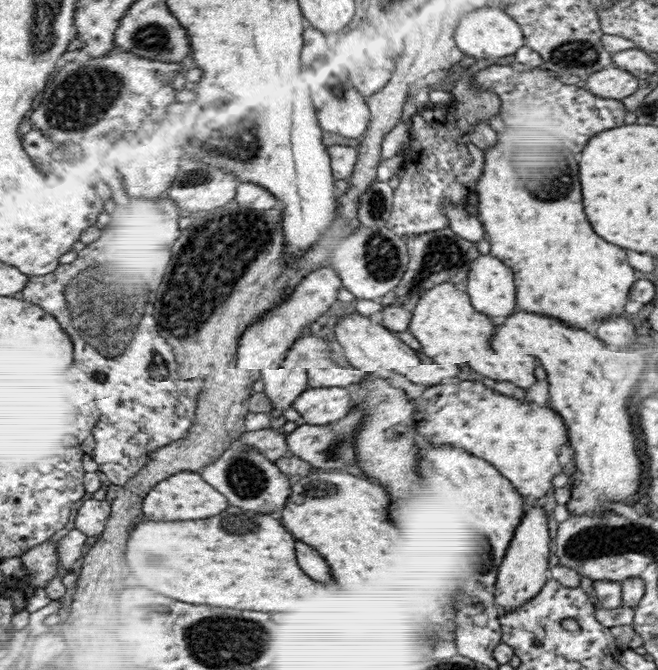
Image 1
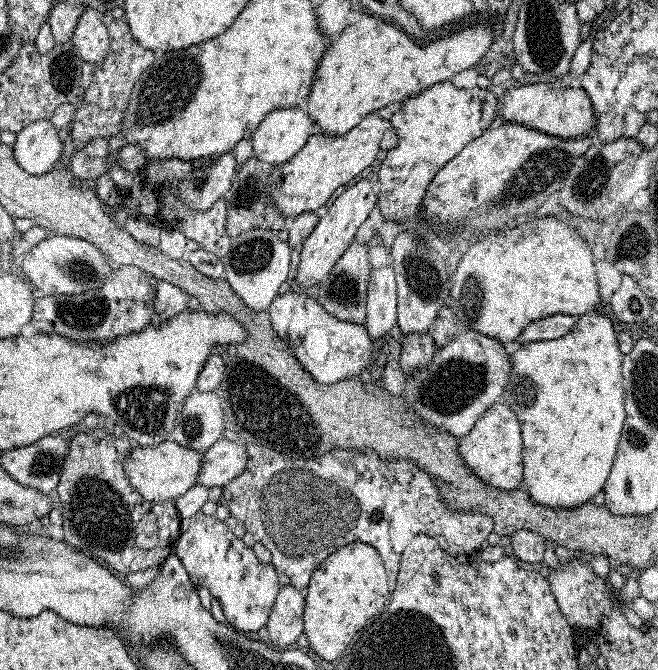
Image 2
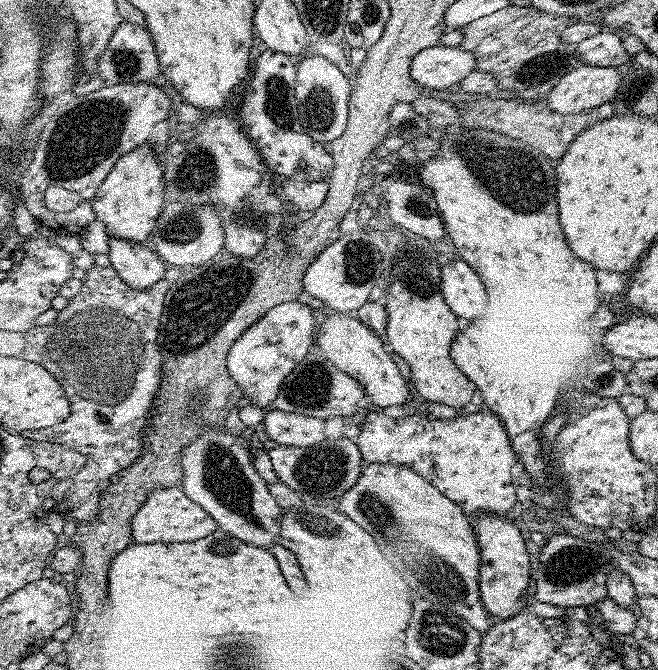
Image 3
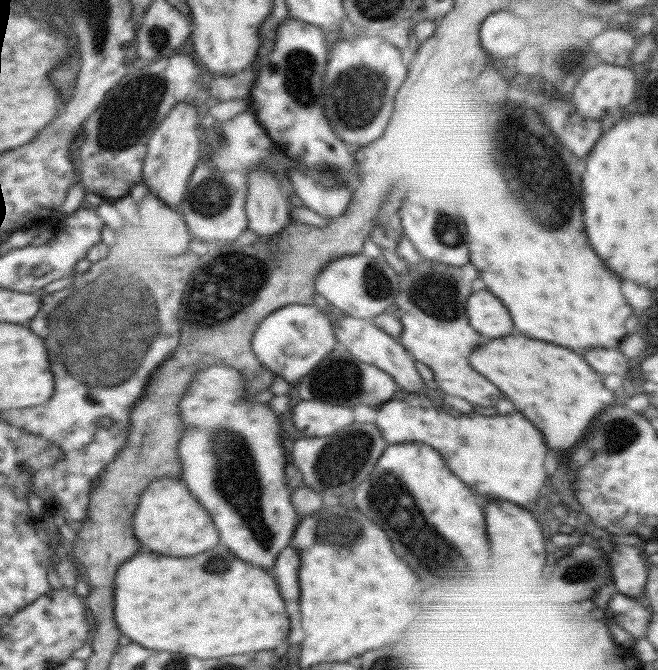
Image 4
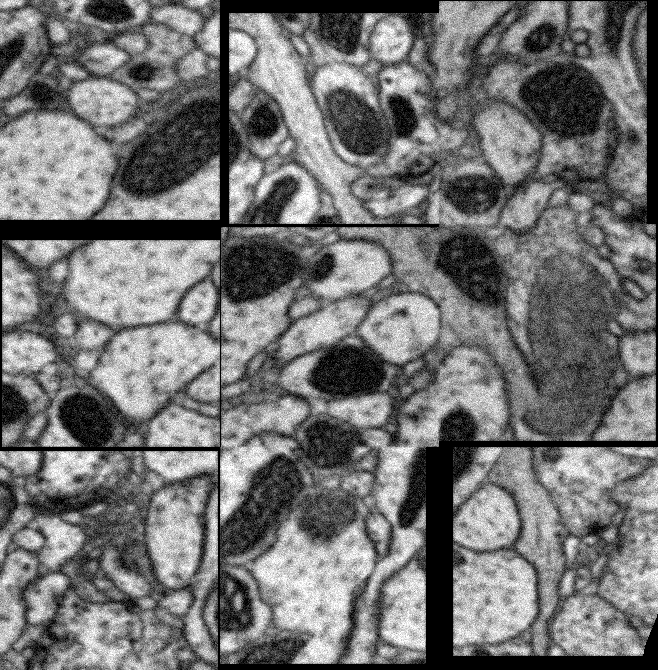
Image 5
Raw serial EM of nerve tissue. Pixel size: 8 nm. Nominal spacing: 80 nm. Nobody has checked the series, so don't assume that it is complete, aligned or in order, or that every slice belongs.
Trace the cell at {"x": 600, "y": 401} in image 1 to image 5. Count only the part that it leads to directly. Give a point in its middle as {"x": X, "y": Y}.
{"x": 140, "y": 369}

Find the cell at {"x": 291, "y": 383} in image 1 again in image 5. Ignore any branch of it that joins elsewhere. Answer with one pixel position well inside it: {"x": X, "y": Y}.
{"x": 402, "y": 326}

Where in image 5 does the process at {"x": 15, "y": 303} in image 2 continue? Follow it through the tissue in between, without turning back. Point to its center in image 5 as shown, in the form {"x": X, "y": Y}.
{"x": 388, "y": 41}

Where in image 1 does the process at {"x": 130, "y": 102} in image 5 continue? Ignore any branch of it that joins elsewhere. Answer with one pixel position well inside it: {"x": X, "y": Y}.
{"x": 611, "y": 83}

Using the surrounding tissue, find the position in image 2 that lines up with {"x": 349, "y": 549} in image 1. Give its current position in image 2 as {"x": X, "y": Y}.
{"x": 540, "y": 289}

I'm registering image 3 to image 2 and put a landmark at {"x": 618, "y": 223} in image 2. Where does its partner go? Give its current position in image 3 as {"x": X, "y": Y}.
{"x": 410, "y": 665}

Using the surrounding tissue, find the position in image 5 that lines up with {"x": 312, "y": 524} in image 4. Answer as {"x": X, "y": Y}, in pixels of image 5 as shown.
{"x": 359, "y": 499}

